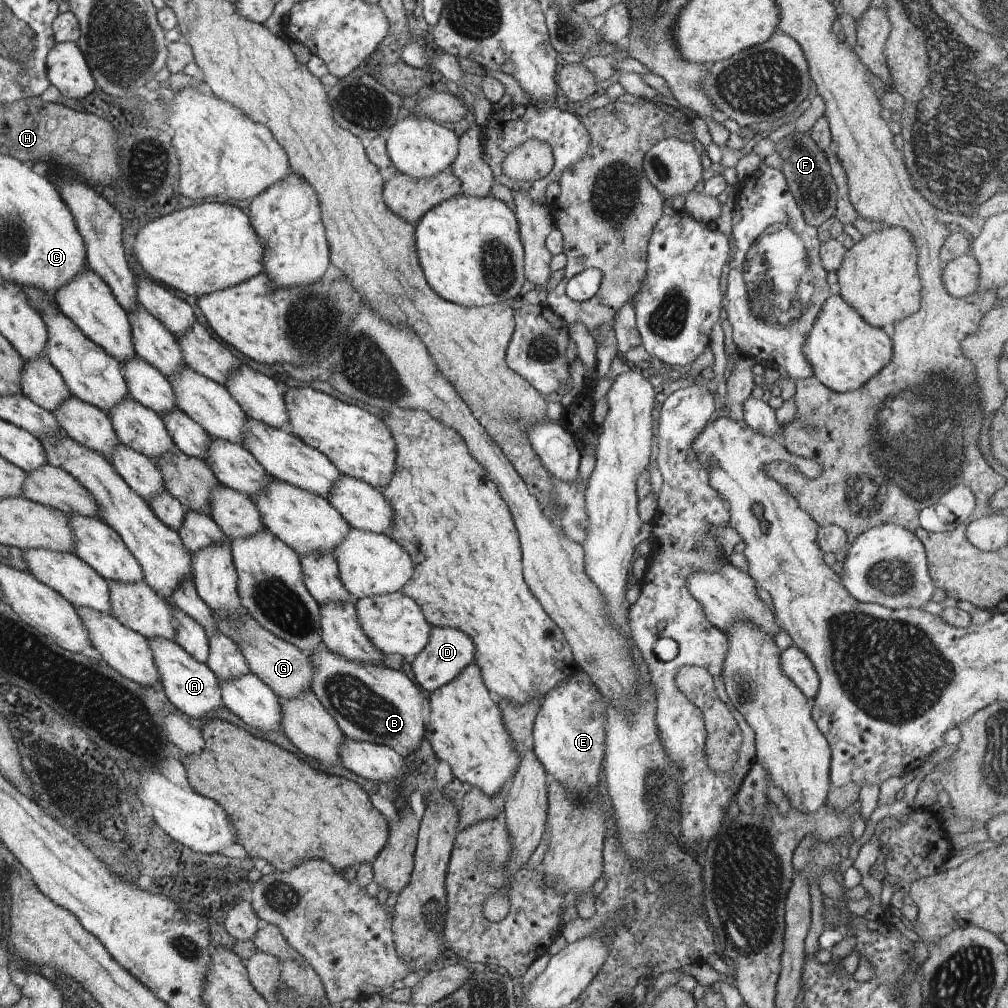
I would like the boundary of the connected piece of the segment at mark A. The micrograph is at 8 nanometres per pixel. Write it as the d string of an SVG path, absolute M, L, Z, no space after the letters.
M154 637L150 639L150 645L159 671L159 681L162 683L160 692L165 694L172 704L192 718L204 718L206 714L212 714L222 707L218 676L207 663L201 663L188 654L174 639Z

